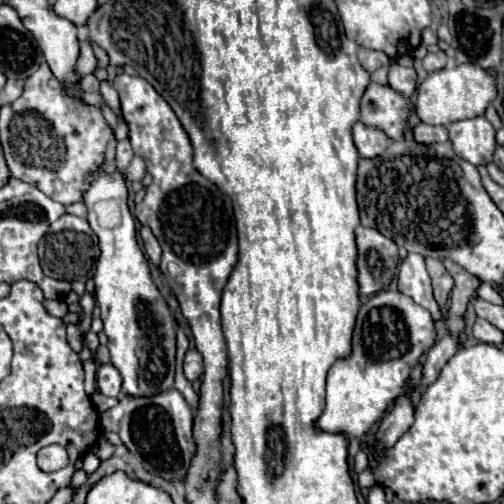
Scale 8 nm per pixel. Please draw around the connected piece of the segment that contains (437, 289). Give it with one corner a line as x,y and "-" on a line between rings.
426,258
426,268
428,268
428,274
432,278
434,300
438,302
440,308
444,308
448,304
448,294
450,294
450,290
454,286
452,284
452,276
444,268
442,260
438,260
438,258

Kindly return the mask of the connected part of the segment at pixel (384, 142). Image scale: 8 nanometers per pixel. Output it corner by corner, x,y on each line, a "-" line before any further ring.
356,122
352,126
352,134
354,134
354,144
356,144
360,156
364,156
364,158
376,158
388,146
388,136
384,136
384,132
380,132
380,128
368,128
366,124

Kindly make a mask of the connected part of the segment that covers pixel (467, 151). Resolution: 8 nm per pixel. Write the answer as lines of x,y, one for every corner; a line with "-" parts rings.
484,116
460,120
448,126
454,152
470,164
488,164
496,150
496,130

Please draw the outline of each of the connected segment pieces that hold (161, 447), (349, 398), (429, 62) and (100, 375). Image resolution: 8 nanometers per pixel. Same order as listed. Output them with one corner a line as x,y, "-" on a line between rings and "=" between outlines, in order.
170,388
158,396
148,398
122,396
118,406
100,414
100,424
102,428
114,430
122,438
124,446
132,452
132,456
150,474
160,476
168,482
186,480
192,456
196,456
196,442
192,436
194,414
186,404
184,396
176,388
=
384,290
374,294
366,302
362,302
356,316
354,334
352,334
352,352
346,358
336,360
328,372
326,408
322,416
316,420
316,428
330,434
356,436
360,440
382,418
388,406
402,394
402,388
410,378
412,366
418,362
420,354
434,344
434,336
436,336
436,330
434,330
434,320
430,312
418,306
410,296
404,296
402,292
=
428,52
426,58
422,60
422,66
424,66
424,70
434,72
434,70
442,70
446,66
446,62
448,62
448,58
446,58
444,52
436,52
436,54
=
112,364
98,366
98,372
96,372
96,384
98,384
98,390
100,390
102,394
106,394
106,396
114,396
114,398
120,396
122,378
120,378
118,370
116,370

